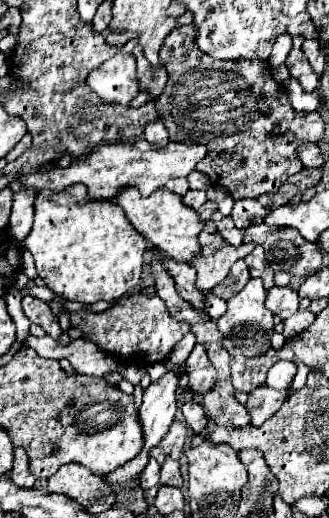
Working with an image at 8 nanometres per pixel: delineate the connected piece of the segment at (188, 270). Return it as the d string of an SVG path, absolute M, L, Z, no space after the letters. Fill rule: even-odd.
M166 260L166 270L170 270L170 276L176 282L176 290L178 294L188 300L194 308L204 308L202 302L202 292L194 288L194 280L196 280L196 270L186 264L186 262L174 262L174 260Z

